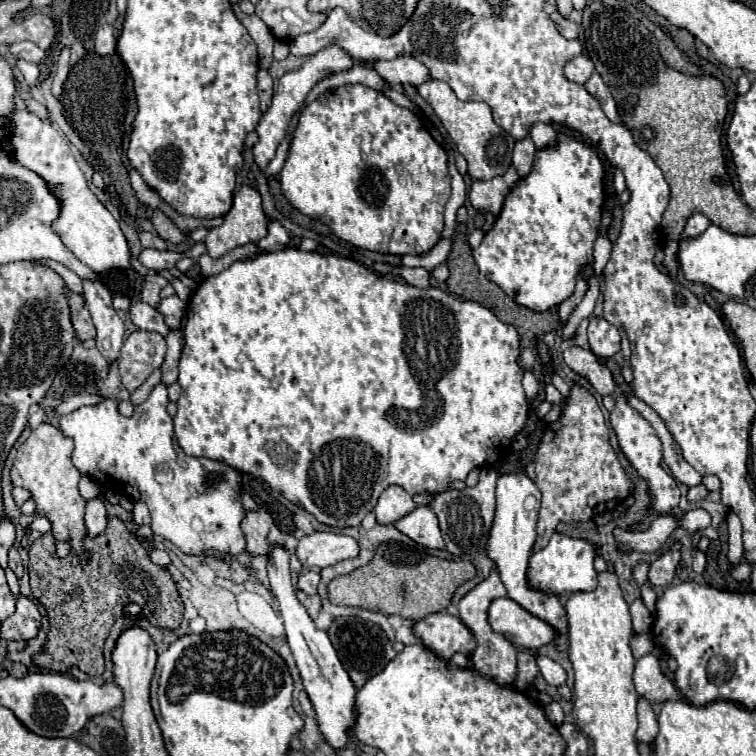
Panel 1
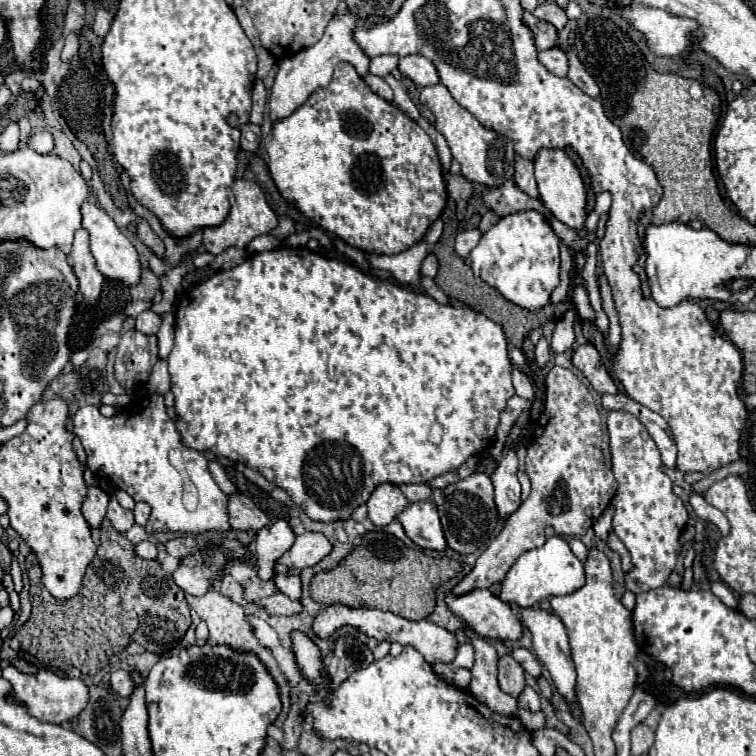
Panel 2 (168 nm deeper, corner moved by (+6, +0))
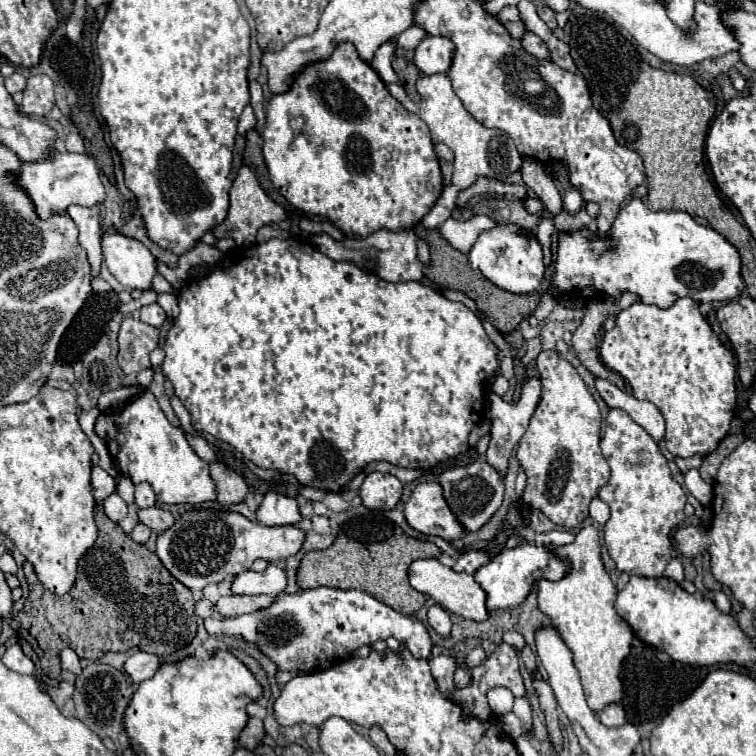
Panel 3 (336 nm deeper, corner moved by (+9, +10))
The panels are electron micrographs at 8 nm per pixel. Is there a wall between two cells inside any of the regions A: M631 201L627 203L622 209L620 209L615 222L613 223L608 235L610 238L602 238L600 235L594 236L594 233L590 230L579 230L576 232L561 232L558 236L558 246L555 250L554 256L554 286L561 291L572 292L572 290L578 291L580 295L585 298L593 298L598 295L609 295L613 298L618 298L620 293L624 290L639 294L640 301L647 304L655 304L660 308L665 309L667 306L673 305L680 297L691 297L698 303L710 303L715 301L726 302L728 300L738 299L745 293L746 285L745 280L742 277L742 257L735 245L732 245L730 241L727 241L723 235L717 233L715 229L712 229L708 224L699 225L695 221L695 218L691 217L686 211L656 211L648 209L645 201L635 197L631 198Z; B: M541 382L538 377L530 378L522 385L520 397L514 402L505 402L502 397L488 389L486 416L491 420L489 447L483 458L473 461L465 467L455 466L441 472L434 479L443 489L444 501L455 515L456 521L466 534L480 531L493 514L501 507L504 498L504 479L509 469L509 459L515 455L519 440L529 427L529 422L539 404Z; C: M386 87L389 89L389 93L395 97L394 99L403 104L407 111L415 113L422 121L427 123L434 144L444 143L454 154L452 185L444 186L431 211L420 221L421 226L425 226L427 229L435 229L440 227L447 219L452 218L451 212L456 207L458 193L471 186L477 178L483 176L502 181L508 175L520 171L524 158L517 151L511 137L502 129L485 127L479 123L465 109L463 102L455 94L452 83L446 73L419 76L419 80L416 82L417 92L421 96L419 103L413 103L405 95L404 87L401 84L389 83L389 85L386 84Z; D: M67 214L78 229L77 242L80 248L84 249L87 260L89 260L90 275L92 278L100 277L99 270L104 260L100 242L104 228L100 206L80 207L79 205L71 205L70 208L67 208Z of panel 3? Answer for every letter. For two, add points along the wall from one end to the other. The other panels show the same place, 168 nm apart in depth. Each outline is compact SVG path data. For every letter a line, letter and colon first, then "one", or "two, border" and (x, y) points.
A: one
B: two, border (481, 458), (490, 464), (503, 480)
C: one
D: one

